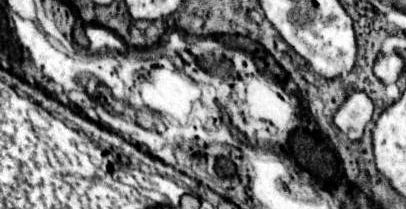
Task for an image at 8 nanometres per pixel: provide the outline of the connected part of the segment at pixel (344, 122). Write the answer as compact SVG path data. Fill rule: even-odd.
M352 91L348 101L338 109L334 117L334 125L348 135L350 141L360 141L366 125L372 121L374 103L362 91Z

